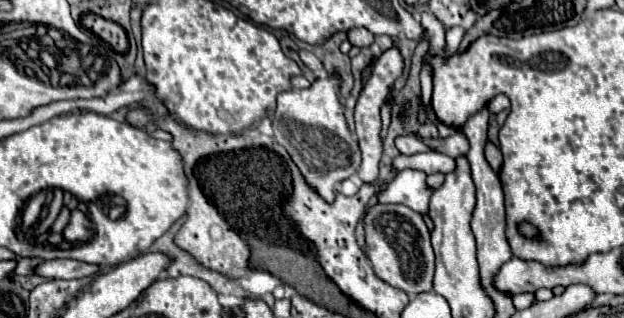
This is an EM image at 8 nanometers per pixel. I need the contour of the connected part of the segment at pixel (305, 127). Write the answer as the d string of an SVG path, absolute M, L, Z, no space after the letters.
M331 72L325 78L317 78L307 90L281 92L281 96L277 96L277 110L273 120L275 140L287 148L305 180L327 202L333 202L337 184L355 174L361 164L359 146L351 138L343 116L343 104L339 102L341 82L341 74Z

